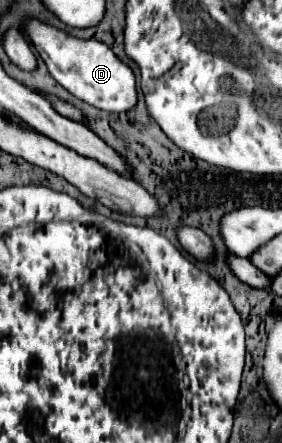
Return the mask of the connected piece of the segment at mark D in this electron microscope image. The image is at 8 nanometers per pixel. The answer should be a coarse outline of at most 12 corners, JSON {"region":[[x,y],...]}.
{"region":[[36,18],[24,34],[52,78],[116,114],[138,102],[136,76],[104,42]]}

